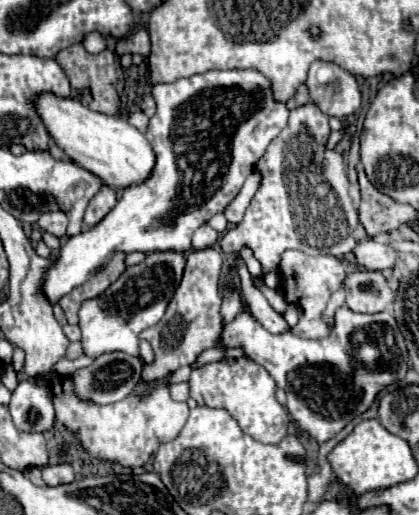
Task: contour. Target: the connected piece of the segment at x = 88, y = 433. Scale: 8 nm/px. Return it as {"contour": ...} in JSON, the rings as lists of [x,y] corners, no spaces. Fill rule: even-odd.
{"contour":[[[52,372],[52,384],[54,386],[50,388],[54,394],[56,418],[80,436],[82,444],[90,454],[94,454],[96,458],[114,460],[130,468],[146,464],[160,444],[174,440],[182,430],[182,426],[186,424],[190,410],[186,402],[174,402],[170,398],[166,384],[156,386],[146,398],[128,396],[108,406],[98,406],[92,402],[78,400],[72,386],[66,386],[64,376],[60,376],[58,372]]]}

